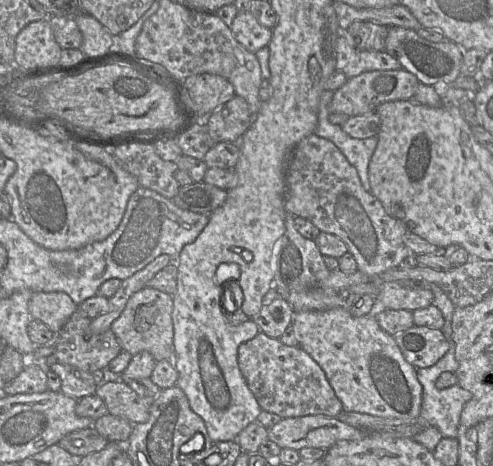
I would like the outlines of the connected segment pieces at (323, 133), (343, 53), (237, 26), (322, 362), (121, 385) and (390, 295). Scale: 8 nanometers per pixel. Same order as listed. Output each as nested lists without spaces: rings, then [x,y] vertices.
[[[324,90],[318,105],[318,122],[314,134],[330,140],[344,155],[347,161],[356,169],[362,187],[371,192],[369,182],[369,163],[377,147],[377,137],[357,139],[350,137],[340,125],[329,122],[329,106],[334,91]]]
[[[344,29],[334,43],[336,71],[352,78],[365,72],[402,69],[401,64],[386,51],[359,50],[349,44]]]
[[[250,11],[238,12],[230,29],[234,38],[252,53],[268,46],[272,37],[272,29],[261,25]]]
[[[344,307],[325,311],[300,311],[294,313],[291,327],[299,347],[305,350],[325,372],[345,411],[381,418],[403,420],[418,418],[422,404],[422,386],[417,379],[417,369],[404,359],[394,337],[379,326],[376,315],[355,317]]]
[[[105,382],[98,385],[95,394],[99,396],[108,409],[108,413],[126,419],[132,424],[144,423],[149,419],[150,407],[129,385],[125,382]]]
[[[392,281],[380,285],[376,299],[381,300],[386,309],[414,312],[432,305],[434,294],[431,289],[410,289]]]

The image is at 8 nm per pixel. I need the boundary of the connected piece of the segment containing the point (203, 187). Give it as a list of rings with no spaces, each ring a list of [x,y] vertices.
[[[202,181],[180,186],[173,202],[183,210],[211,215],[226,199],[226,190]]]

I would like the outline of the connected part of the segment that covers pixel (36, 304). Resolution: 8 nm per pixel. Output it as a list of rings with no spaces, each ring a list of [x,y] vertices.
[[[35,292],[28,302],[34,319],[42,321],[54,333],[67,323],[78,305],[65,292]]]

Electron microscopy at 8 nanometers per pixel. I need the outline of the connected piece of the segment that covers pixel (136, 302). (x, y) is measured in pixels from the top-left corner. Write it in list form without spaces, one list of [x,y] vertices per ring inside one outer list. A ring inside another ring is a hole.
[[[145,286],[134,293],[120,314],[113,322],[111,330],[119,341],[122,350],[127,351],[132,356],[148,351],[155,361],[169,360],[173,363],[173,297],[167,293]]]

